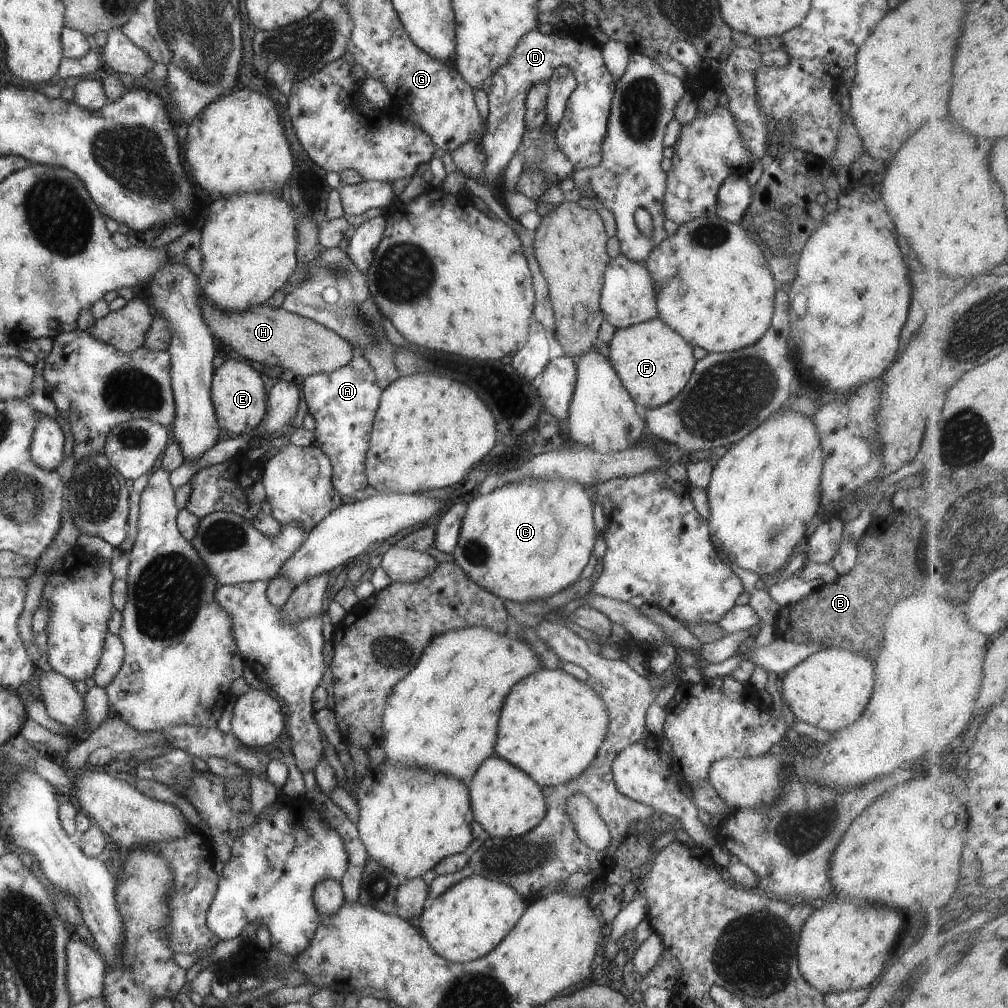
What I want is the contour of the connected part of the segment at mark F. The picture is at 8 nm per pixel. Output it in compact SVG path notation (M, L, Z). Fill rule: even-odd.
M657 317L616 329L607 350L615 375L637 408L642 410L663 406L677 396L691 377L696 362L691 346Z

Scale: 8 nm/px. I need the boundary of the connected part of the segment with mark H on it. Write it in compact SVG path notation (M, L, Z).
M200 293L201 316L209 332L241 358L286 369L305 379L313 374L329 374L343 368L354 357L354 348L335 332L297 314L271 308L266 302L241 312L217 310Z

